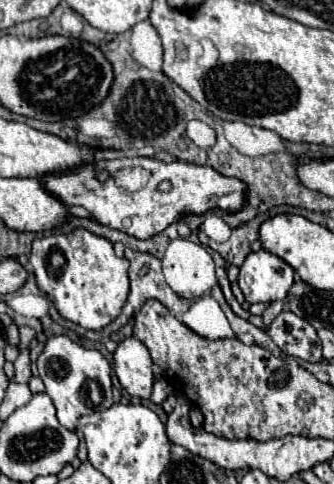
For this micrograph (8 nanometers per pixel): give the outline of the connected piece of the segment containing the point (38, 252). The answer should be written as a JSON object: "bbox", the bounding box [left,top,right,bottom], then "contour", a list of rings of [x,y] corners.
{"bbox":[29,229,127,331],"contour":[[[77,229],[71,235],[35,239],[29,263],[33,265],[37,287],[51,299],[59,315],[81,325],[83,329],[101,331],[117,319],[127,301],[127,259],[119,259],[107,239],[85,229]]]}

